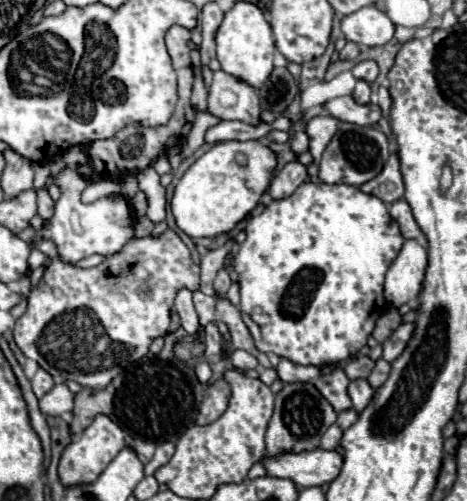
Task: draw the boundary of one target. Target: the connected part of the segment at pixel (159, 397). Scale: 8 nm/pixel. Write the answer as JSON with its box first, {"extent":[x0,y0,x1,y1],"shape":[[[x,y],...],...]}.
{"extent":[70,342,204,444],"shape":[[[166,342],[160,354],[144,356],[138,366],[120,372],[104,390],[82,388],[82,392],[74,398],[74,422],[70,424],[70,432],[78,434],[90,426],[96,414],[106,414],[122,430],[140,440],[154,444],[166,440],[176,442],[184,430],[196,422],[202,396],[204,384],[200,384],[190,366],[186,366],[180,358],[174,358],[172,342]]]}

